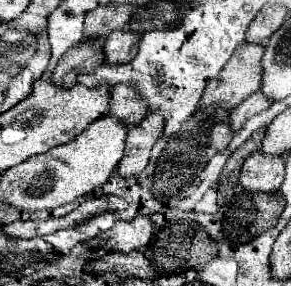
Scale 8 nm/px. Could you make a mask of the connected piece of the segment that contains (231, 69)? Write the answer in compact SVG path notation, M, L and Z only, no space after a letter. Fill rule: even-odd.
M243 43L235 49L233 57L221 69L219 77L209 81L199 101L199 107L219 105L233 111L251 93L259 91L261 85L261 45Z

